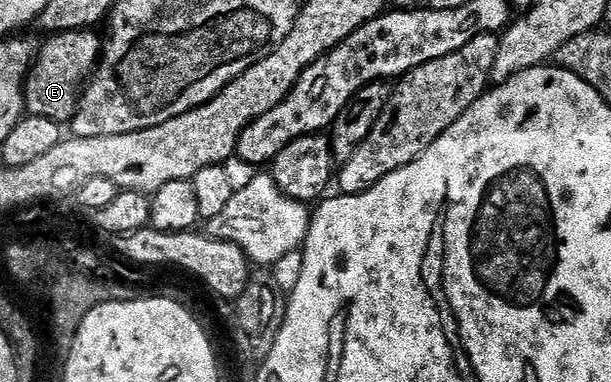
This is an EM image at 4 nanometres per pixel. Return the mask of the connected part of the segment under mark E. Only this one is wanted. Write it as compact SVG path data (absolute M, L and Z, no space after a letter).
M78 28L68 32L57 32L46 37L47 41L38 47L35 63L27 75L27 83L23 85L23 107L30 115L49 118L61 126L70 125L75 112L79 109L79 97L95 71L102 53L104 41L98 31Z

